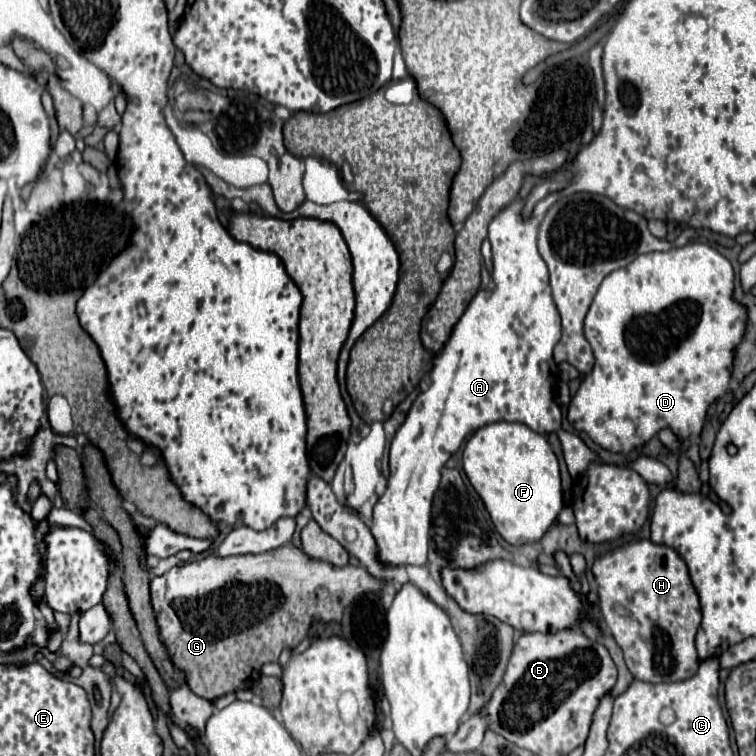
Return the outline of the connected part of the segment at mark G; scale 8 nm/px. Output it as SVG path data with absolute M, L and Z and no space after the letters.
M310 520L302 530L302 550L294 544L286 544L264 554L226 558L210 552L202 560L174 566L166 574L152 578L150 592L152 606L156 608L156 620L160 624L160 638L164 640L172 662L186 672L190 690L196 696L214 702L228 692L252 688L260 680L262 664L278 662L278 656L284 648L298 646L314 622L340 622L346 606L352 604L358 596L368 592L380 594L386 582L368 574L368 570L362 566L350 566L348 558L350 554L344 550L344 546L326 534L316 524L316 520Z

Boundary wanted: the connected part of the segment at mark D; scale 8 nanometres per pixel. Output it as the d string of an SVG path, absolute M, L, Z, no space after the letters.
M700 242L638 256L630 266L608 274L584 320L584 334L592 344L596 364L570 402L568 420L572 426L586 430L596 444L610 452L630 452L666 426L680 438L698 436L708 406L730 388L728 368L746 328L746 310L734 302L732 292L734 270L730 262L712 246Z

